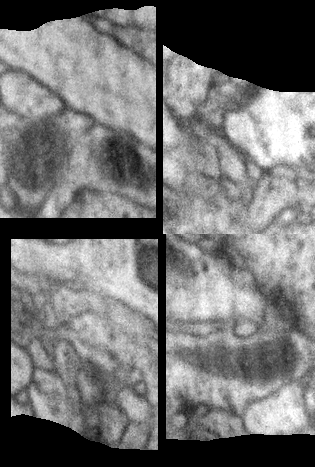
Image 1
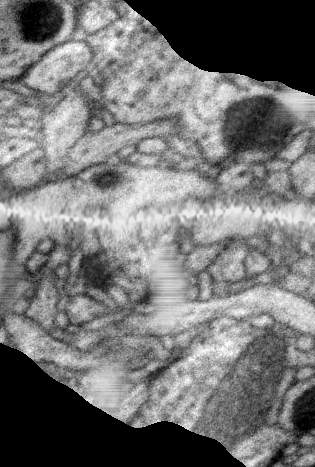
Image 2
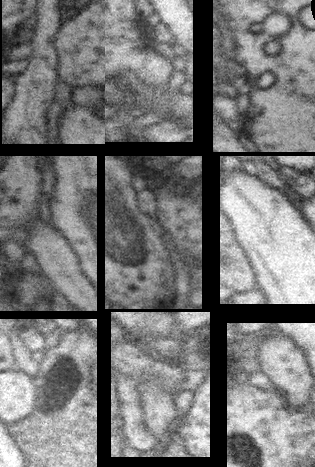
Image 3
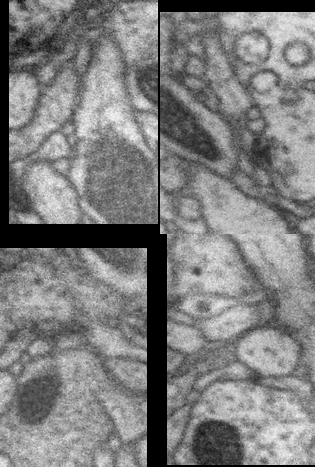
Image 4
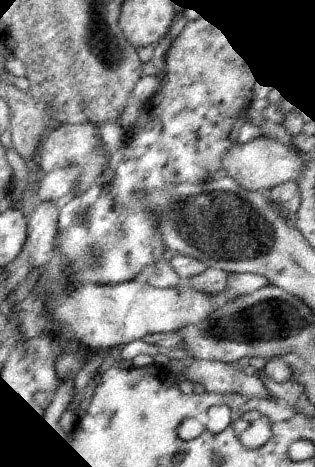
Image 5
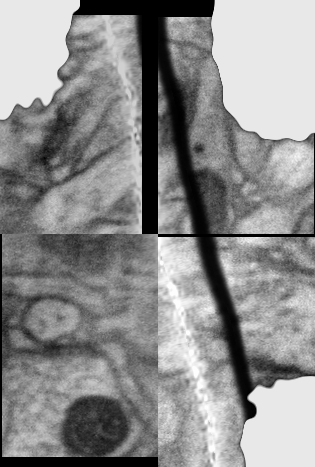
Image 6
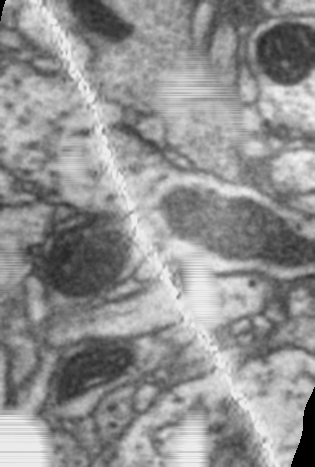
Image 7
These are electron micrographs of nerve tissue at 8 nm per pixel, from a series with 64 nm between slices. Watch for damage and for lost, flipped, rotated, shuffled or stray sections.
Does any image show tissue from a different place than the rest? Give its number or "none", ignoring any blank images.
2

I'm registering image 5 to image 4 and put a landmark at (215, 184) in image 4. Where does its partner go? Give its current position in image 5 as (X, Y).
(170, 315)

